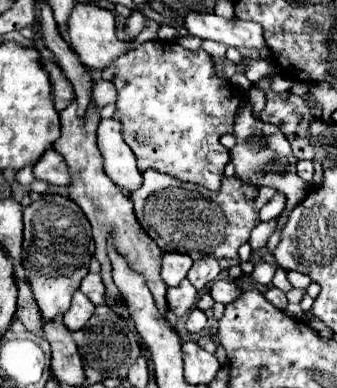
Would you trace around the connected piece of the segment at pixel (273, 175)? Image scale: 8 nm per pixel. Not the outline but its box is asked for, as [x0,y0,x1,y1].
[231,102,307,252]

